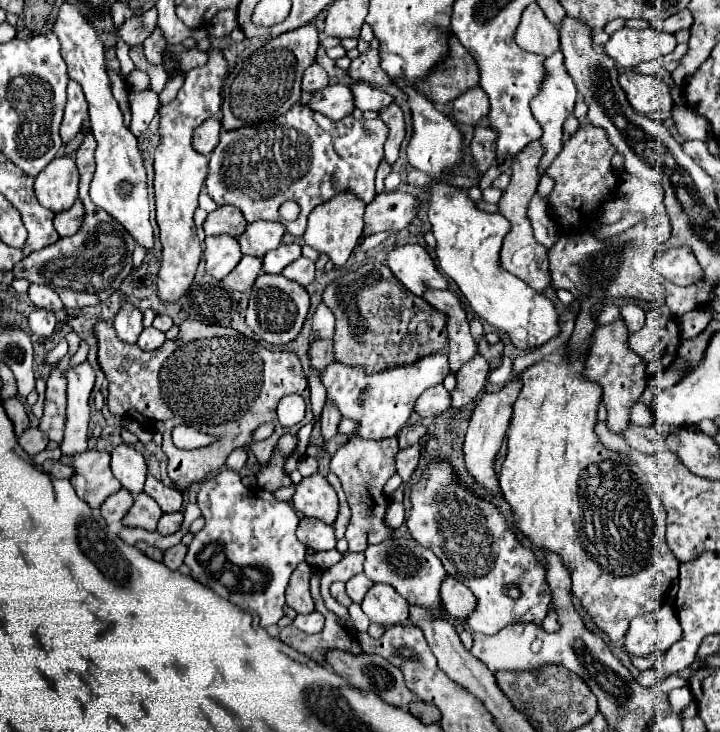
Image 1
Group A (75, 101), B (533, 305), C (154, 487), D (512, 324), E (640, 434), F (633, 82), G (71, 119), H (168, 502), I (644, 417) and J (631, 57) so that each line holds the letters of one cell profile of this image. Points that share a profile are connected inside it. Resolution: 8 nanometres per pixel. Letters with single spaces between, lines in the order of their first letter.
A G
B D
C H
E
F
I
J

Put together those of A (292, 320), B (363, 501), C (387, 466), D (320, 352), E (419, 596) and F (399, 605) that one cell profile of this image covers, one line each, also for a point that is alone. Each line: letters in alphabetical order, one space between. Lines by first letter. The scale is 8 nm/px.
A
B C
D
E
F

